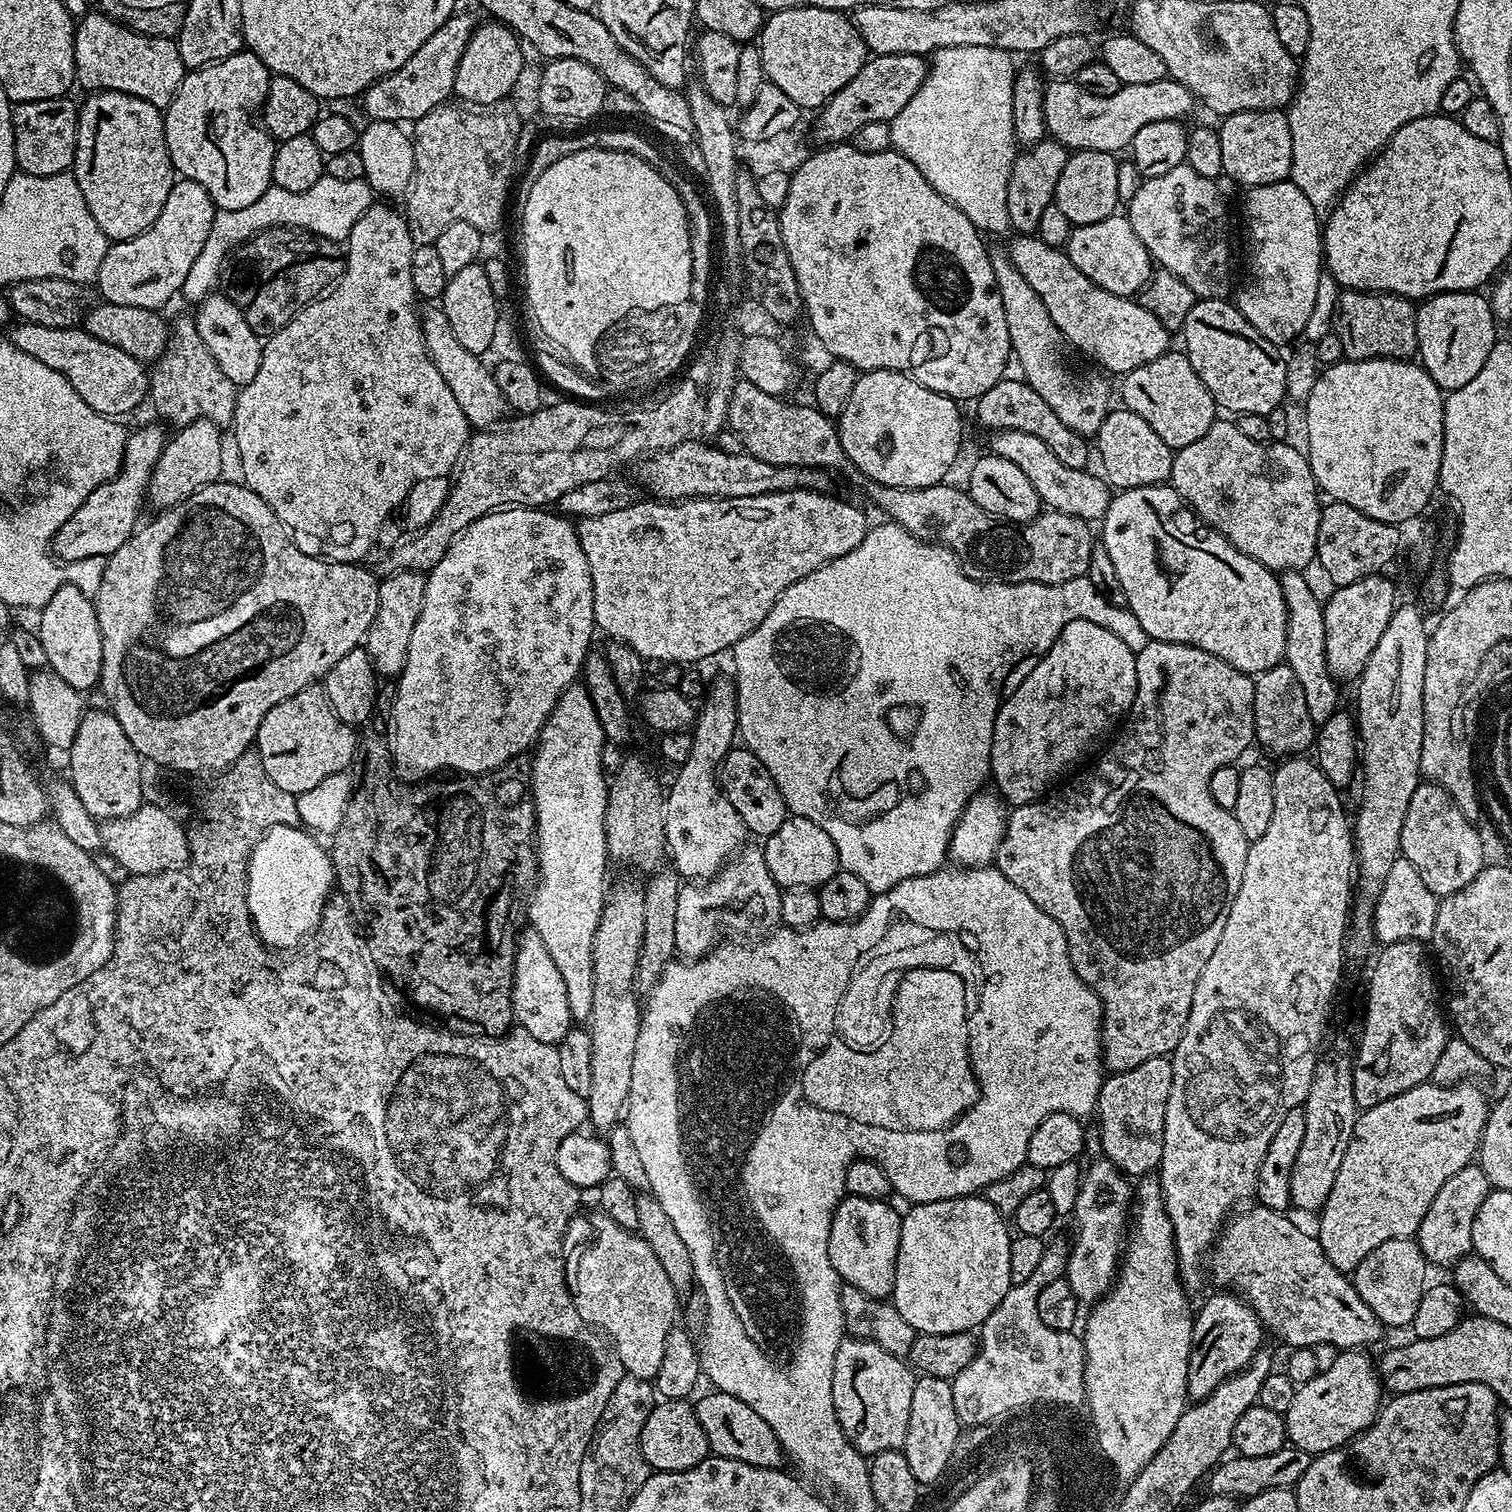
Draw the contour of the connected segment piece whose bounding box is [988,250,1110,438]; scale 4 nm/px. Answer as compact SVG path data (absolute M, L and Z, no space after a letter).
M989 251L988 257L994 266L994 282L1002 294L1002 310L1006 310L1006 330L1010 330L1010 342L1014 360L1020 363L1023 379L1048 403L1050 410L1070 426L1080 436L1095 437L1096 431L1108 417L1108 384L1100 376L1079 376L1071 372L1063 364L1064 352L1060 349L1062 337L1060 331L1054 326L1050 314L1046 314L1046 306L1042 306L1042 298L1034 294L1034 290L1014 270L1007 251Z

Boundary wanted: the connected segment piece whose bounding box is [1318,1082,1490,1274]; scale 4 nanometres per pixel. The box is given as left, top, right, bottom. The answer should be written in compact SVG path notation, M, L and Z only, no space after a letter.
M1472 1082L1451 1086L1422 1083L1357 1115L1352 1141L1346 1146L1346 1158L1342 1158L1334 1186L1330 1186L1330 1194L1318 1213L1320 1245L1339 1272L1355 1273L1358 1262L1362 1262L1374 1246L1382 1246L1382 1242L1415 1237L1422 1218L1426 1218L1426 1210L1430 1210L1430 1202L1434 1202L1438 1190L1442 1190L1442 1182L1458 1174L1462 1166L1473 1163L1490 1107L1489 1101L1484 1101L1483 1090L1474 1085Z

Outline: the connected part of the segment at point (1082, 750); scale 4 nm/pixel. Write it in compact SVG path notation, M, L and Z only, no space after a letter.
M1085 620L1070 622L1060 631L1058 638L1050 646L1050 650L1045 652L1044 655L1039 657L1033 664L1036 665L1025 674L1024 681L1022 681L1012 693L1009 691L1007 695L1003 697L1000 709L996 712L994 734L992 735L990 780L991 783L996 783L996 785L994 785L995 791L1012 806L1029 804L1032 800L1041 799L1041 797L1049 791L1048 784L1053 783L1052 785L1055 785L1057 782L1063 781L1065 777L1073 771L1071 768L1074 767L1079 760L1086 759L1092 751L1095 753L1097 751L1096 743L1103 738L1104 732L1110 731L1112 727L1115 729L1117 725L1127 717L1128 712L1132 708L1134 698L1136 697L1136 653L1130 650L1130 646L1126 646L1126 642L1122 642L1122 638L1118 638L1118 634L1110 634L1110 630L1106 630L1106 626L1098 626L1095 622L1086 622Z

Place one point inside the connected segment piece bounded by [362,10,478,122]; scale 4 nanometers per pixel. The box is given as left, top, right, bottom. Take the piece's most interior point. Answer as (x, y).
(426, 80)

